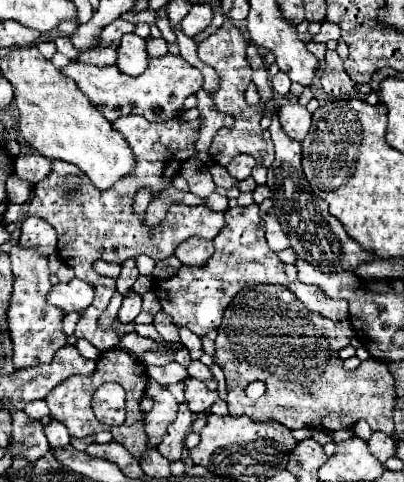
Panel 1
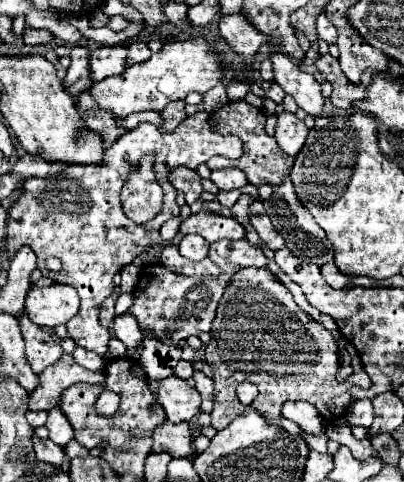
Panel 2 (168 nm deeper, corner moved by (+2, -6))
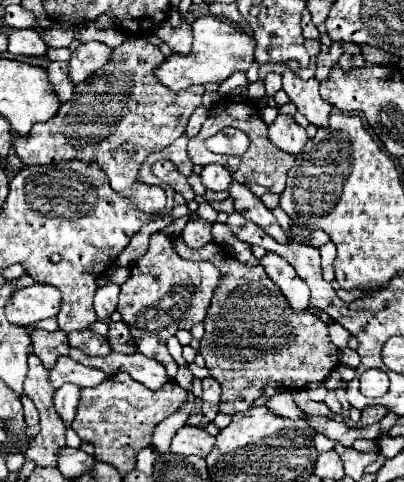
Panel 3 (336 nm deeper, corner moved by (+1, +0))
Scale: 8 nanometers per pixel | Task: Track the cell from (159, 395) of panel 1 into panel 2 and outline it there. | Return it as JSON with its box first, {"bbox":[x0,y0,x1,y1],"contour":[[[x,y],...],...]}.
{"bbox":[154,421,196,457],"contour":[[[166,421],[154,431],[154,453],[166,451],[170,457],[196,457],[192,447],[192,431],[188,423],[170,423]]]}

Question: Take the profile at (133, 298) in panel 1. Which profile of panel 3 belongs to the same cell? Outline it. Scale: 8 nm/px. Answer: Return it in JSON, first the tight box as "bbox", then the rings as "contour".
{"bbox":[107,321,137,355],"contour":[[[123,321],[109,323],[109,335],[107,335],[107,341],[109,341],[109,345],[113,347],[113,351],[125,353],[125,355],[137,353],[135,339],[131,337],[131,331],[127,329],[127,323],[123,323]]]}

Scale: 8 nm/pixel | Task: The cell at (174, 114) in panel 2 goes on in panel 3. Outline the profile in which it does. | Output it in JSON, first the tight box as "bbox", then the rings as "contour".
{"bbox":[13,35,205,215],"contour":[[[129,35],[97,75],[93,73],[87,81],[77,83],[75,97],[63,103],[51,121],[35,125],[29,137],[17,137],[13,141],[21,163],[49,165],[71,159],[97,161],[107,173],[111,187],[121,197],[147,215],[161,215],[167,203],[165,191],[141,183],[137,179],[139,169],[147,155],[171,145],[185,131],[189,117],[195,107],[201,105],[201,95],[205,93],[205,87],[191,87],[177,93],[163,89],[153,75],[155,65],[159,65],[163,57],[159,47],[151,45],[143,35]]]}

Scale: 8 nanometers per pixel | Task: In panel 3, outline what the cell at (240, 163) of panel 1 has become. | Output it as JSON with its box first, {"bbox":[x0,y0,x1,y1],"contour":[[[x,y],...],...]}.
{"bbox":[201,165,233,191],"contour":[[[205,165],[201,171],[201,179],[211,191],[227,191],[233,183],[231,171],[227,171],[223,165]]]}

